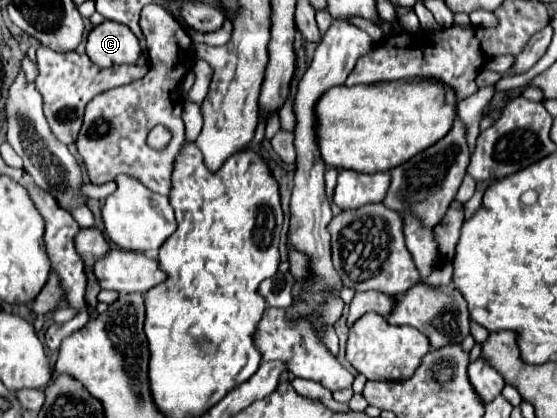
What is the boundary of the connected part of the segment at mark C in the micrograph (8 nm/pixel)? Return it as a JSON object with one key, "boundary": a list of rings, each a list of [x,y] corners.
{"boundary":[[[104,21],[88,33],[86,53],[94,59],[94,63],[98,63],[98,67],[112,67],[136,63],[142,51],[138,37],[130,31],[130,27],[116,21]]]}

